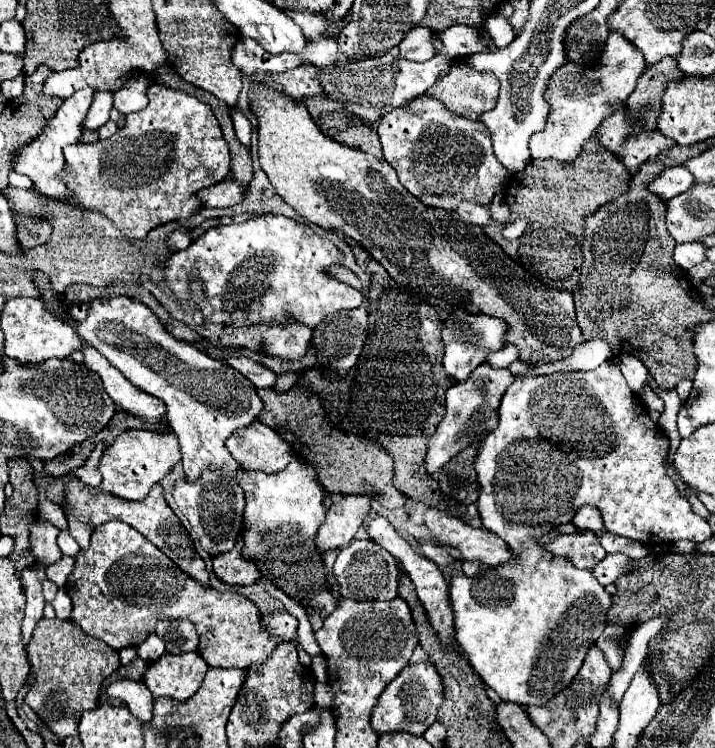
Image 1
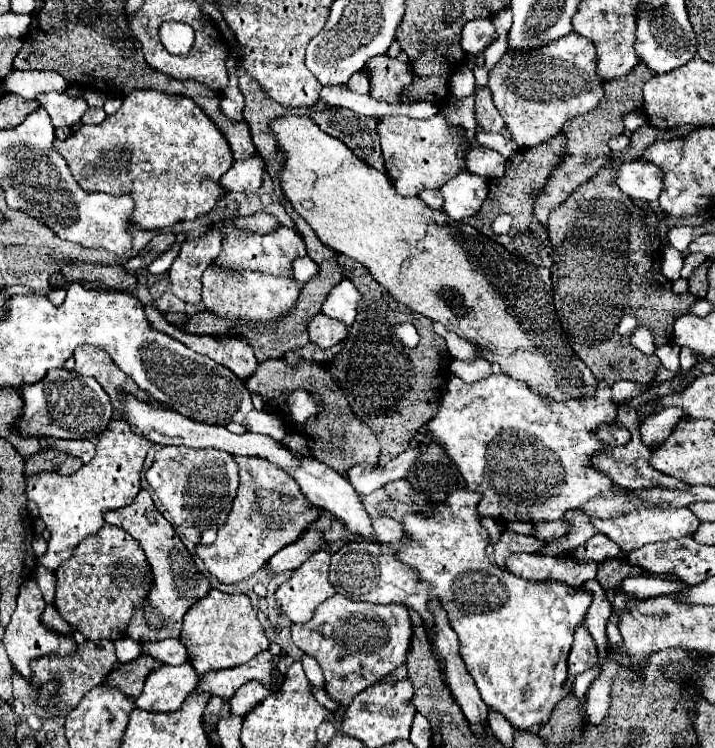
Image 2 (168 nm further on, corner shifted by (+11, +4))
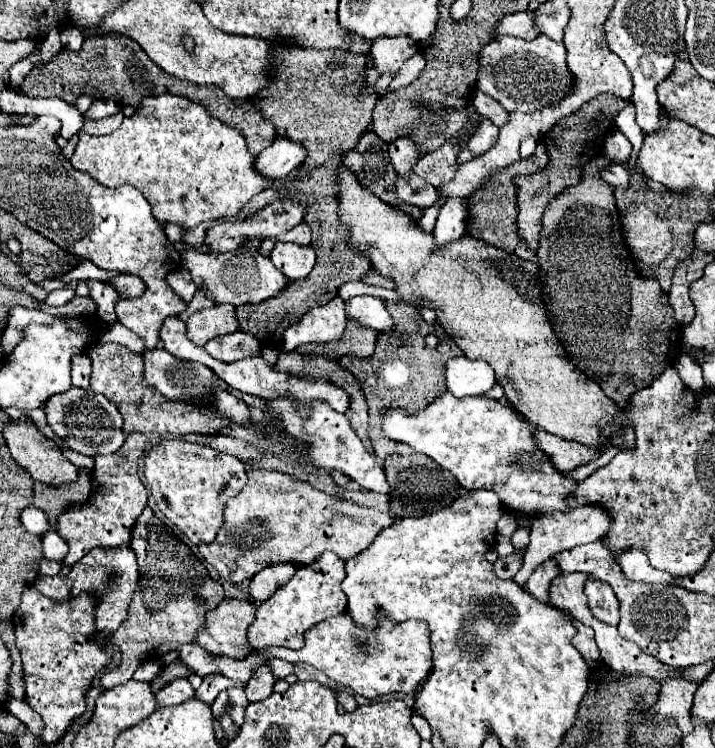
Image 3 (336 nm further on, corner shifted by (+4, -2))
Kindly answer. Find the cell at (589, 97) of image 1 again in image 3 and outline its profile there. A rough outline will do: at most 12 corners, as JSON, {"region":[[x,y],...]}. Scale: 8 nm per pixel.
{"region":[[546,35],[484,45],[476,87],[508,113],[572,93],[566,47]]}

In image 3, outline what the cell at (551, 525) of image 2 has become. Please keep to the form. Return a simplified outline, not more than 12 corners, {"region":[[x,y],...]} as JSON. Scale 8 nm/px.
{"region":[[604,507],[532,521],[530,547],[514,577],[530,573],[560,551],[600,541],[612,519]]}

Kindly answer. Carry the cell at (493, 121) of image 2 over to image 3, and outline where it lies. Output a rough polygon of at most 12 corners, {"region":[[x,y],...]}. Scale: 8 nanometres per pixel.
{"region":[[480,115],[468,149],[474,155],[496,145],[500,127]]}

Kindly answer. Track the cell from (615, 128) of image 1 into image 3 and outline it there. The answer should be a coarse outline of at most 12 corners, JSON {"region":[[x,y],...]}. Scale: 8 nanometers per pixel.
{"region":[[620,131],[604,141],[604,155],[614,163],[626,163],[632,143]]}

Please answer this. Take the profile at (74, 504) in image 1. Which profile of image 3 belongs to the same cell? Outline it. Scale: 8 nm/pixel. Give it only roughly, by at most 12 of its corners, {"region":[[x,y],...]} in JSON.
{"region":[[150,507],[132,529],[140,581],[110,639],[122,663],[192,643],[224,599],[190,547]]}

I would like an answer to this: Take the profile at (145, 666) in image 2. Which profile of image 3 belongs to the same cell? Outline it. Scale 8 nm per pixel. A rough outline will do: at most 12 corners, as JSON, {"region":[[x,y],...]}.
{"region":[[180,661],[160,669],[160,675],[150,683],[152,691],[178,677],[190,677],[192,671]]}

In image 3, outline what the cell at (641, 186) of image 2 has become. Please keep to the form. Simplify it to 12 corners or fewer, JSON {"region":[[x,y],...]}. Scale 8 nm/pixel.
{"region":[[624,165],[602,169],[602,179],[614,187],[628,185],[630,173]]}

